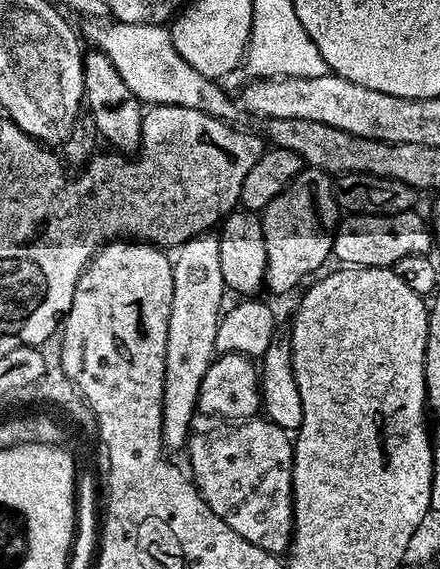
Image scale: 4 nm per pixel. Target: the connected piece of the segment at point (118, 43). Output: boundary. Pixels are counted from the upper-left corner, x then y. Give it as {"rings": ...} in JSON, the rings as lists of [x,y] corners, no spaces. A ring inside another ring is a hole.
{"rings":[[[110,20],[105,24],[91,26],[94,26],[90,30],[94,37],[93,45],[106,51],[108,60],[112,60],[116,72],[120,72],[120,80],[128,84],[140,103],[183,106],[223,120],[234,120],[237,116],[239,103],[230,99],[230,94],[221,86],[221,81],[192,68],[192,64],[188,64],[188,60],[184,60],[184,56],[176,52],[169,29],[165,25]]]}

